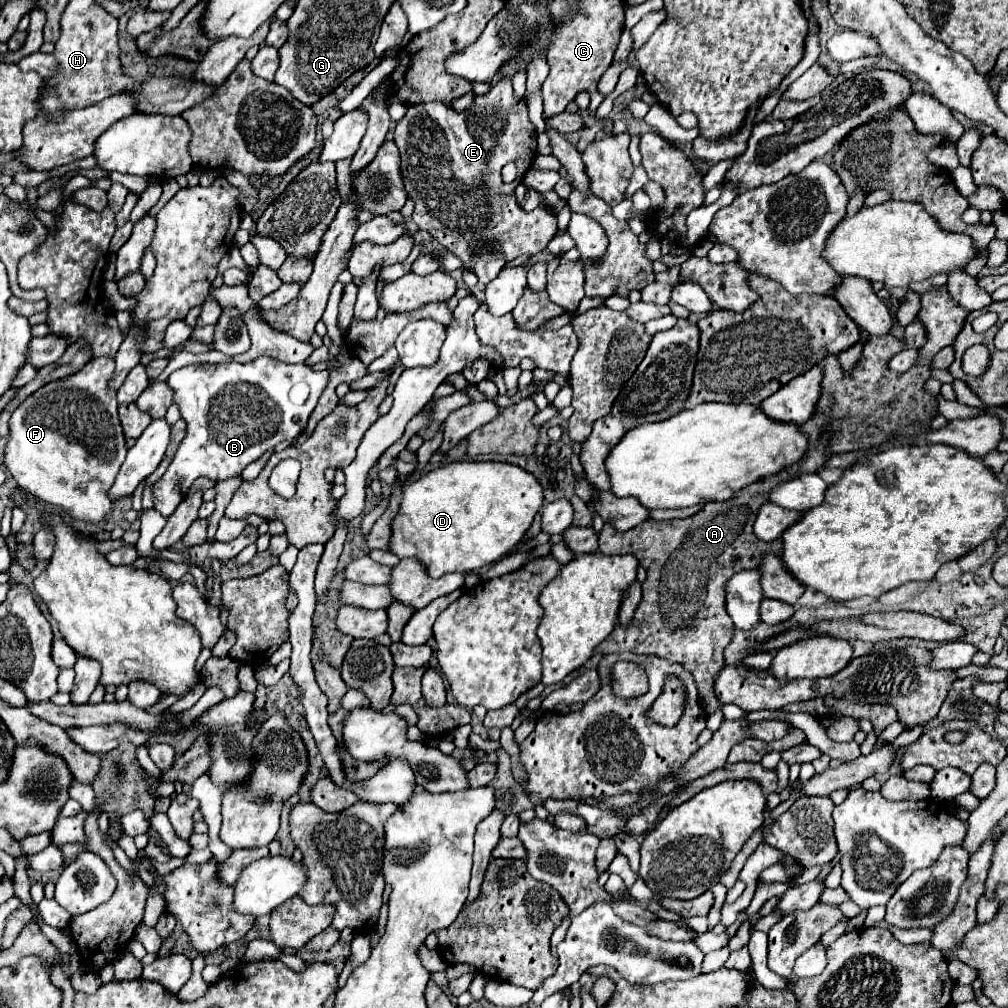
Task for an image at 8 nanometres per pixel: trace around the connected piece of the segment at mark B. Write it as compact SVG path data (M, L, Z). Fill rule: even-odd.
M261 355L249 363L217 363L217 365L187 365L173 371L167 379L167 385L173 389L173 403L181 411L181 419L185 419L187 433L167 467L165 475L153 485L153 505L163 515L169 517L183 501L195 479L207 477L211 481L223 481L239 475L249 463L259 459L265 451L273 449L281 441L295 439L307 425L311 411L317 405L319 395L323 393L329 381L329 371L313 371L311 367L297 363L289 365L277 361L273 357Z

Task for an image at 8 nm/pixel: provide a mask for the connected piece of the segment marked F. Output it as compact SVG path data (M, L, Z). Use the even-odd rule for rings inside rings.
M89 361L81 371L37 389L13 411L9 419L9 441L5 447L5 467L19 487L63 509L73 519L91 523L99 523L109 515L113 501L107 497L107 491L113 485L127 453L117 415L117 397L115 391L109 391L107 387L107 379L111 375L113 365L91 365Z

